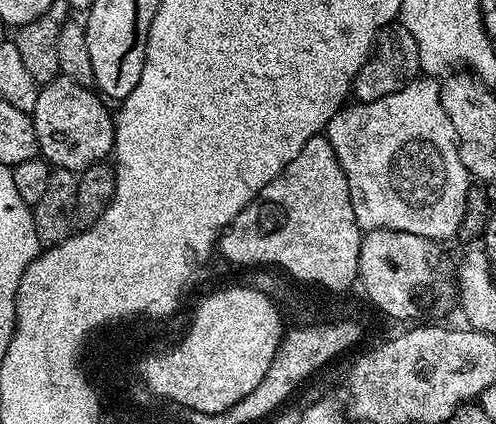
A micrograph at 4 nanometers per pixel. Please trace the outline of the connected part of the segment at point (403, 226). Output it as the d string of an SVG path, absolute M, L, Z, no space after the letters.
M416 78L410 84L406 84L401 90L397 90L385 98L377 98L377 102L365 102L364 104L358 102L348 103L340 108L338 114L327 123L325 135L327 141L333 146L333 150L337 154L339 164L342 166L343 173L349 184L353 214L357 218L360 229L388 228L394 232L417 234L421 238L432 242L447 240L450 236L458 234L459 227L463 224L463 215L467 212L467 195L471 192L473 177L459 157L459 145L455 138L455 131L449 122L447 111L443 108L443 93L440 85L434 79Z

